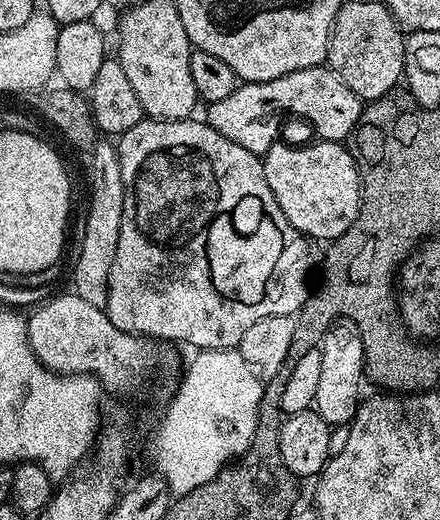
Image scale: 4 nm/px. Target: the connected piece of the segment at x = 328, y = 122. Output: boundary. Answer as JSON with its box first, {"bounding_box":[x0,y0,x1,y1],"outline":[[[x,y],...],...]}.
{"bounding_box":[204,67,364,158],"outline":[[[329,67],[296,70],[268,82],[242,82],[226,98],[211,103],[204,115],[205,123],[224,134],[236,146],[244,146],[259,158],[279,139],[278,127],[285,116],[303,116],[310,120],[318,140],[345,141],[360,118],[364,102]]]}

